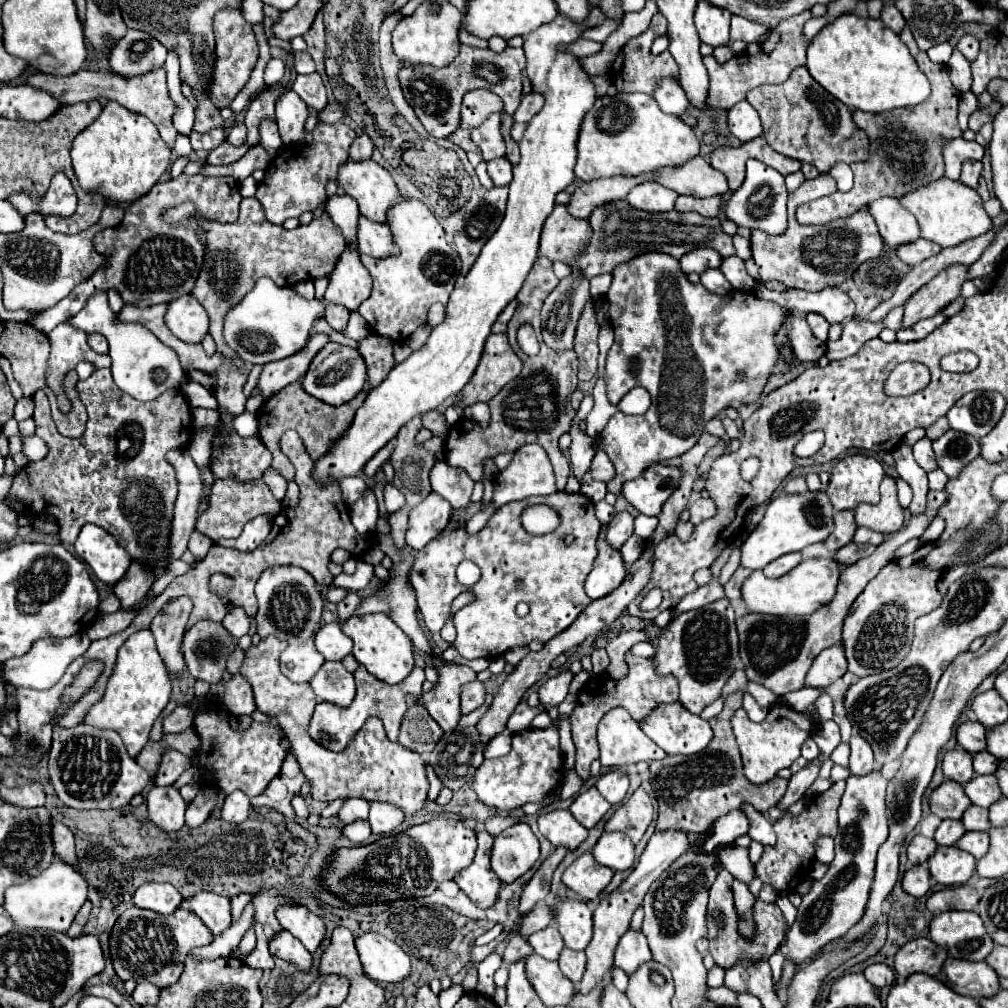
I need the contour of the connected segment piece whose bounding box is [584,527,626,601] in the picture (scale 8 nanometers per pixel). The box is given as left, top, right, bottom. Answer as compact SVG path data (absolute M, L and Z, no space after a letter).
M606 527L600 529L600 539L598 539L598 559L594 561L594 569L590 571L586 579L586 595L590 595L592 601L612 593L616 587L622 585L626 565L620 557L620 551L614 551L612 547L606 547L606 541L602 535L606 533Z

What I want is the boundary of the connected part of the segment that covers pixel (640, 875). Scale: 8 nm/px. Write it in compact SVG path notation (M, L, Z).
M658 831L650 837L638 865L634 867L634 871L630 873L630 877L612 893L608 895L606 899L600 901L600 905L596 907L594 911L594 937L590 941L590 945L586 947L586 957L588 957L588 965L586 965L586 973L580 981L580 987L578 987L578 993L590 993L594 987L598 987L598 983L602 981L602 975L606 975L606 971L614 965L612 959L614 959L614 949L620 941L620 937L628 931L630 927L630 919L632 919L632 913L642 905L642 899L646 895L646 891L650 889L650 885L662 875L662 871L666 871L666 867L670 867L680 855L684 855L690 847L690 841L688 841L688 835L684 831Z

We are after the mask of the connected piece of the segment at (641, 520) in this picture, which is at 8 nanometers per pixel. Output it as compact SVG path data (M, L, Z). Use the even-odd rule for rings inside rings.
M638 515L638 517L636 517L636 521L634 521L634 535L638 535L640 539L644 539L644 541L646 541L646 539L654 533L656 525L658 525L658 519L656 519L656 517Z

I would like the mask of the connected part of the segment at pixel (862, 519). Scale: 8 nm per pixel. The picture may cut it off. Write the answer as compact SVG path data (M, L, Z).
M886 475L882 485L880 485L880 503L876 505L866 505L862 503L856 513L856 523L858 527L868 527L872 531L890 535L902 529L904 525L904 509L898 503L898 491L896 491L896 479Z

